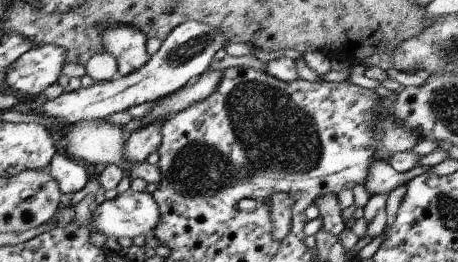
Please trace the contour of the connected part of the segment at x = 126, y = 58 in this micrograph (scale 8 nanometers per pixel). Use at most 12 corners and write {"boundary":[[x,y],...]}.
{"boundary":[[106,25],[101,47],[117,62],[115,76],[149,57],[146,35],[130,25]]}

